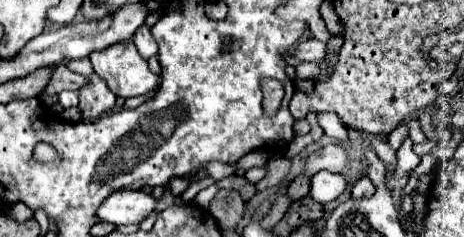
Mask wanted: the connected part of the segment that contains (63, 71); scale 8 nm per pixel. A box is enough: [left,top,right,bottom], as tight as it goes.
[40,65,86,99]

